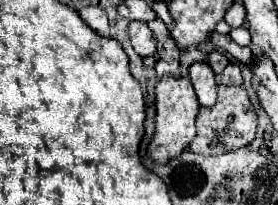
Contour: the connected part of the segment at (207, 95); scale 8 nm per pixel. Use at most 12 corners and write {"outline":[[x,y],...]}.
{"outline":[[205,61],[189,67],[199,103],[211,107],[217,99],[215,73]]}

